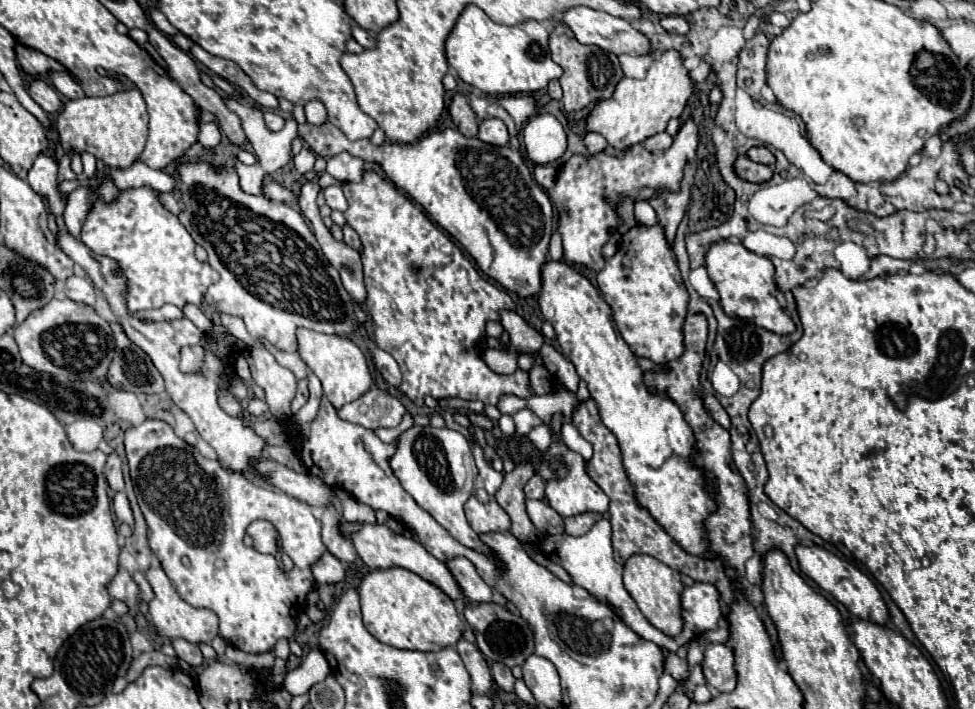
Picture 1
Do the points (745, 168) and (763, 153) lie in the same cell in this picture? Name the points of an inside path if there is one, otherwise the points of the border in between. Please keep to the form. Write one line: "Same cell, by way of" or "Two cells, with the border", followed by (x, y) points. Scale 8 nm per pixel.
Two cells, with the border (745, 155), (749, 159), (751, 159), (751, 161), (755, 161), (755, 163), (762, 163), (763, 165), (773, 167)

